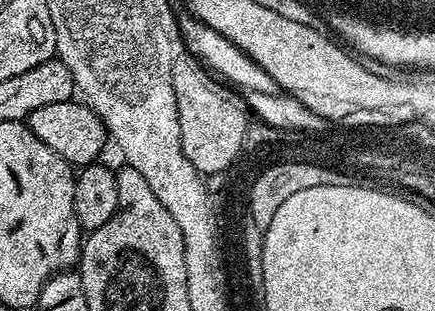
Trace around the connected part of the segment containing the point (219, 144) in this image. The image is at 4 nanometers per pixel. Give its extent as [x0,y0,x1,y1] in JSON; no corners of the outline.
[172,51,252,175]

